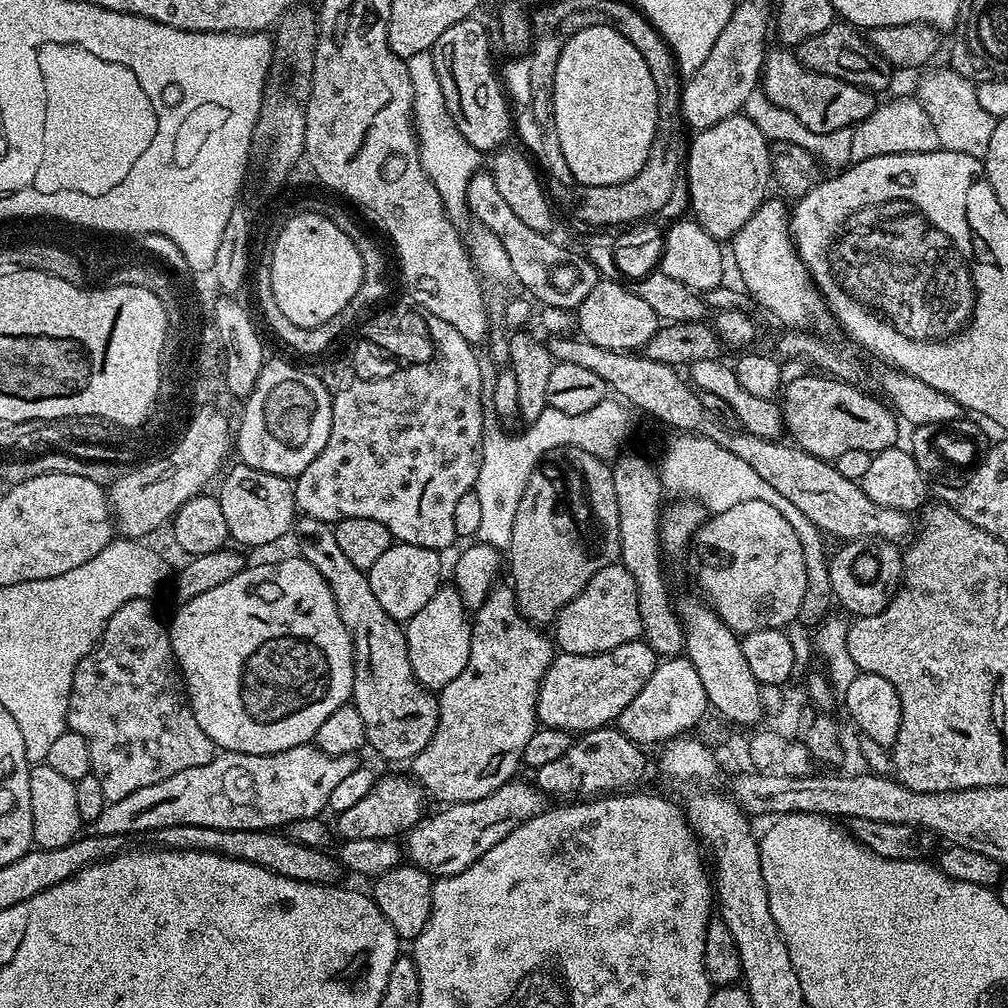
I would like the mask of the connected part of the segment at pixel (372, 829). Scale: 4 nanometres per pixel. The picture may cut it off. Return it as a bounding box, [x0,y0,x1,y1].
[334,775,426,840]

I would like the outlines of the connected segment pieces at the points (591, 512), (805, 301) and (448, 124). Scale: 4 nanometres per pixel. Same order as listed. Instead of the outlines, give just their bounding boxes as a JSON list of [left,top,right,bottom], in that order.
[[506,444,619,626],[730,199,834,334],[408,62,482,222]]

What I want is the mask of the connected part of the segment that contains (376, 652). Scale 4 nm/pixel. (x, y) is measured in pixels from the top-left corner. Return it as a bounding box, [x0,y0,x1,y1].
[246,517,440,762]

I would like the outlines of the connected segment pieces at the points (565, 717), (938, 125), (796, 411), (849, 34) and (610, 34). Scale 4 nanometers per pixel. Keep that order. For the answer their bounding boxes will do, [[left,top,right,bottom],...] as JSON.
[[536,639,657,734],[916,67,997,159],[782,374,901,462],[795,22,890,94],[552,24,658,186]]

